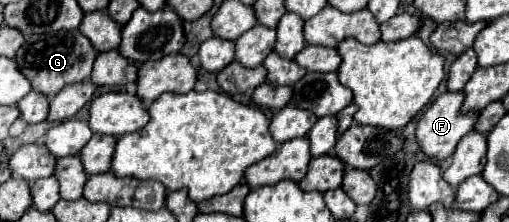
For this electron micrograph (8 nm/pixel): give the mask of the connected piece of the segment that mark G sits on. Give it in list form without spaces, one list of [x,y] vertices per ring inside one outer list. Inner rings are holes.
[[[62,30],[58,34],[34,34],[30,36],[16,54],[18,70],[30,80],[32,90],[38,90],[44,96],[56,96],[66,84],[76,84],[88,80],[92,64],[96,60],[96,50],[90,40],[80,34],[80,30]]]

